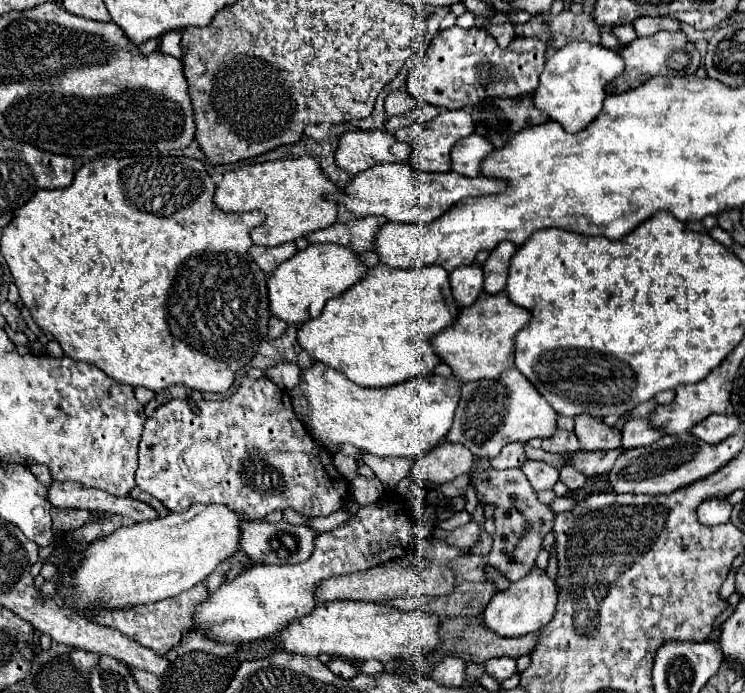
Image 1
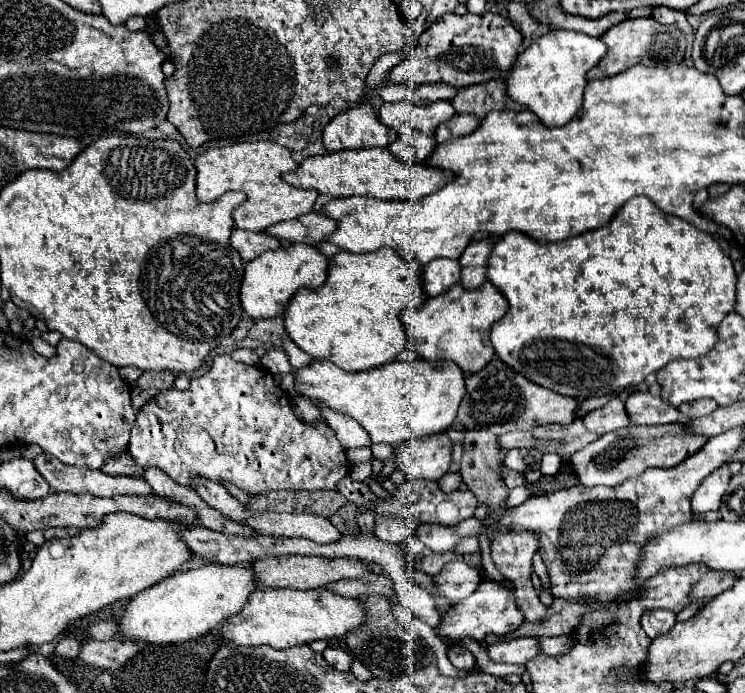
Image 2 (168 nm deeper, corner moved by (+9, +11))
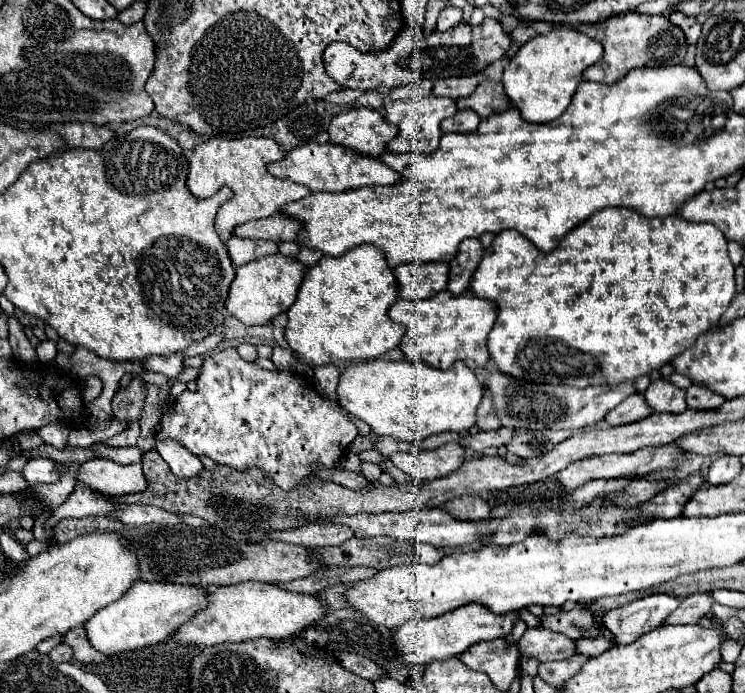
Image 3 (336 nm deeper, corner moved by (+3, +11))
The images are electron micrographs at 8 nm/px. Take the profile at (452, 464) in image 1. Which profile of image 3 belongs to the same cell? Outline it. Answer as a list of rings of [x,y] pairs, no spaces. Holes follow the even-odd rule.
[[[448,443],[432,451],[390,455],[390,461],[414,481],[432,481],[436,477],[446,477],[448,473],[460,469],[464,459],[464,447],[458,443]]]

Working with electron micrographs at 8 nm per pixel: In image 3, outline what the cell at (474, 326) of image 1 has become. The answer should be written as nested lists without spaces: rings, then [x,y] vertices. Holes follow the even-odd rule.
[[[444,291],[422,301],[398,299],[388,315],[392,321],[406,327],[400,349],[414,361],[424,361],[436,369],[450,369],[450,365],[460,359],[470,369],[478,369],[484,367],[490,359],[486,339],[496,321],[498,305],[494,301],[472,295],[472,291],[464,291],[460,295]]]

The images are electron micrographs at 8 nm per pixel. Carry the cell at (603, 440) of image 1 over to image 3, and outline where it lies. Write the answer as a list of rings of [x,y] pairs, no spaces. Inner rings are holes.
[[[630,395],[626,397],[616,409],[612,409],[612,413],[608,413],[608,417],[604,417],[604,421],[612,427],[618,425],[628,425],[634,421],[640,421],[644,417],[648,417],[652,411],[646,407],[646,401],[642,395]]]

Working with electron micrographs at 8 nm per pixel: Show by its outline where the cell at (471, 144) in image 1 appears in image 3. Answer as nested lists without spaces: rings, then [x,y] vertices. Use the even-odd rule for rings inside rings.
[[[466,109],[448,117],[448,121],[442,121],[442,131],[444,133],[470,133],[478,127],[478,123],[480,123],[478,113]]]

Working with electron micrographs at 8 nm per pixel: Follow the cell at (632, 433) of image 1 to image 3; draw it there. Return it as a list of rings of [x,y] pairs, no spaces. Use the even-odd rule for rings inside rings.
[[[666,379],[652,381],[650,387],[644,391],[646,403],[654,413],[682,413],[686,409],[684,389],[678,389]]]

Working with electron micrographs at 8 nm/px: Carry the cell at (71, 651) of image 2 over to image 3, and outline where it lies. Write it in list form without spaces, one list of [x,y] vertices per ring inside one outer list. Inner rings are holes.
[[[58,645],[58,647],[54,647],[50,653],[50,659],[54,659],[56,663],[68,663],[68,661],[74,661],[74,655],[72,655],[72,649],[68,649],[66,645]]]

